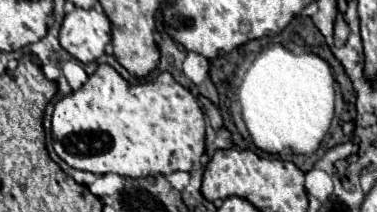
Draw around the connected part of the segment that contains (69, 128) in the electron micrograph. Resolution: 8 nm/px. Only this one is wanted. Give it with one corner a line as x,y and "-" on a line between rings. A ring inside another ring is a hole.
102,63
90,75
88,83
56,103
52,115
52,137
56,155
70,167
90,171
94,175
118,173
122,177
146,177
150,173
168,175
174,171
190,171
204,153
204,113
196,97
172,79
170,73
160,73
154,83
130,85
110,65

